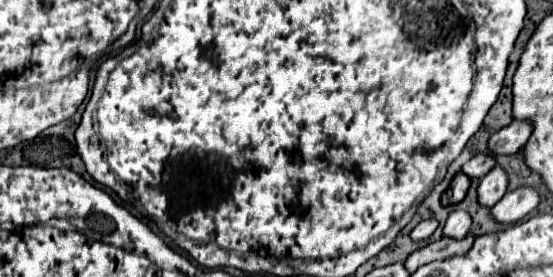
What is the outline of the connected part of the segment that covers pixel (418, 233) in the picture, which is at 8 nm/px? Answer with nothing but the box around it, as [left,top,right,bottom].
[410,220,438,242]

